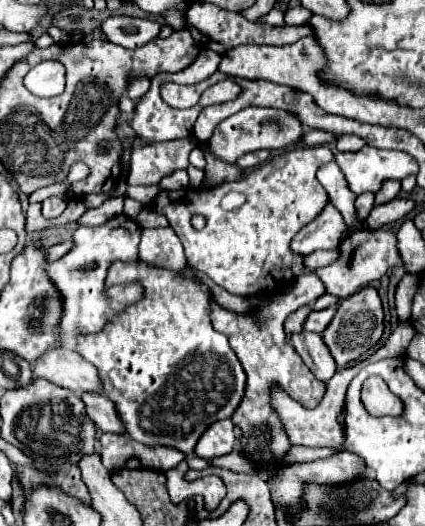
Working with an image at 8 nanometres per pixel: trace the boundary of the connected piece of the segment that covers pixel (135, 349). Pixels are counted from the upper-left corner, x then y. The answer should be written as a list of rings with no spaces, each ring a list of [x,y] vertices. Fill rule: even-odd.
[[[119,261],[109,267],[105,281],[107,285],[121,285],[125,279],[137,279],[143,283],[143,301],[127,307],[125,313],[119,313],[115,319],[111,319],[97,335],[81,337],[77,343],[77,353],[85,361],[97,365],[97,371],[101,373],[103,395],[115,403],[123,429],[129,437],[149,447],[173,447],[189,457],[193,455],[201,433],[205,433],[213,421],[231,417],[241,405],[245,395],[245,371],[237,363],[235,353],[231,353],[227,337],[213,329],[211,319],[207,317],[209,295],[205,289],[199,289],[193,279],[149,267],[141,261],[133,265]]]

